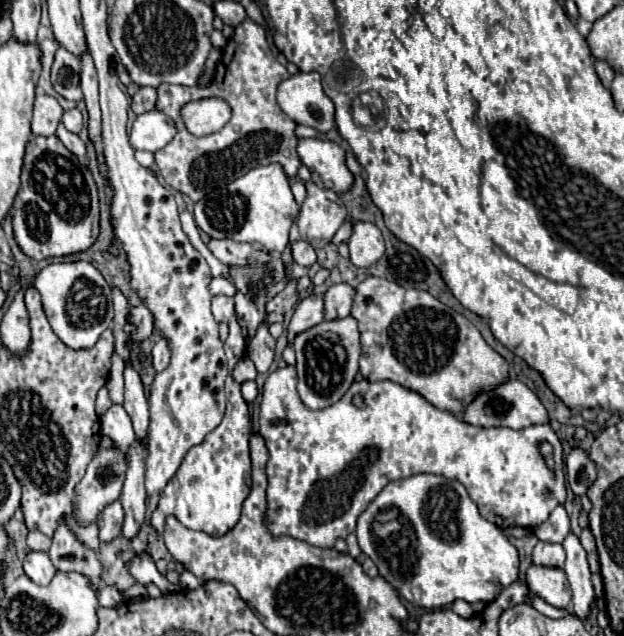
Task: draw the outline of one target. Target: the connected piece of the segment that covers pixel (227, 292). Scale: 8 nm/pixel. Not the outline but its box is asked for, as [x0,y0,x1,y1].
[210,278,238,296]

